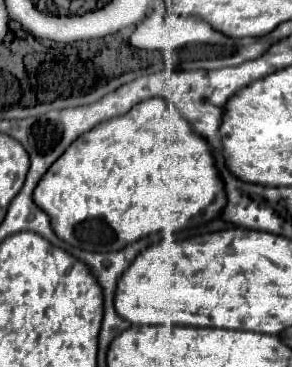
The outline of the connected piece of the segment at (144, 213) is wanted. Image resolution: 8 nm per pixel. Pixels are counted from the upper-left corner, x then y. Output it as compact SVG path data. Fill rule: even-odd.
M162 97L142 101L126 115L108 119L80 135L50 165L46 175L42 175L32 199L50 217L50 225L58 239L70 247L96 253L120 251L128 243L150 233L176 233L180 229L198 227L218 217L226 205L224 183L214 167L206 139L198 137L190 123L182 121L174 105Z

